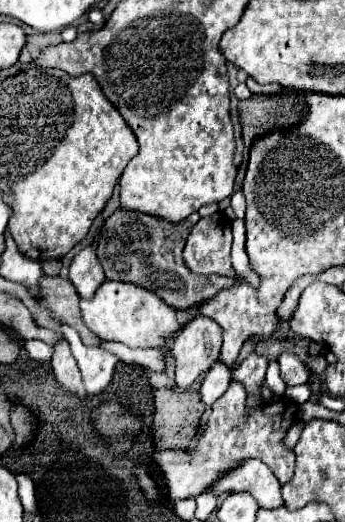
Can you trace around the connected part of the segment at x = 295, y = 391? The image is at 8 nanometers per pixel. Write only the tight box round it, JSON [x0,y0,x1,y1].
[285,383,311,403]

